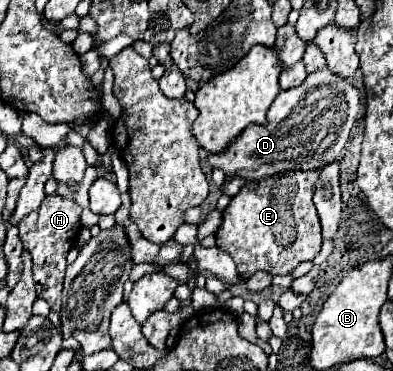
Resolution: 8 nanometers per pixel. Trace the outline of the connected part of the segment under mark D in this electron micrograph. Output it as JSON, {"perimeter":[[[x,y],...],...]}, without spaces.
{"perimeter":[[[326,67],[318,69],[310,73],[302,85],[280,91],[268,109],[268,123],[252,123],[246,127],[246,131],[242,131],[222,155],[208,155],[208,165],[224,171],[226,177],[242,177],[246,181],[260,181],[290,169],[316,169],[342,157],[362,113],[364,89],[360,83],[360,71],[354,75],[354,83],[350,83]]]}

